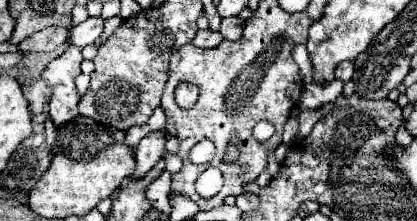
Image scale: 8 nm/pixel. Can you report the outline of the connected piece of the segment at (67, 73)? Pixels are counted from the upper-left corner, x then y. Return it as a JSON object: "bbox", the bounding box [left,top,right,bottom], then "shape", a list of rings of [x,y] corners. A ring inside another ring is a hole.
{"bbox":[43,47,83,129],"shape":[[[69,47],[65,55],[55,58],[43,71],[43,79],[49,83],[49,87],[53,87],[49,115],[57,129],[79,115],[77,103],[81,95],[77,93],[73,79],[81,73],[81,61],[83,61],[81,49]]]}

